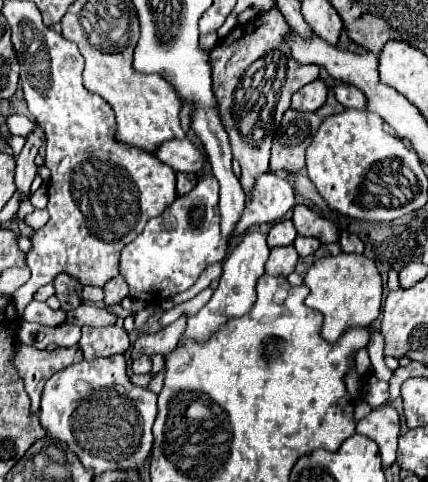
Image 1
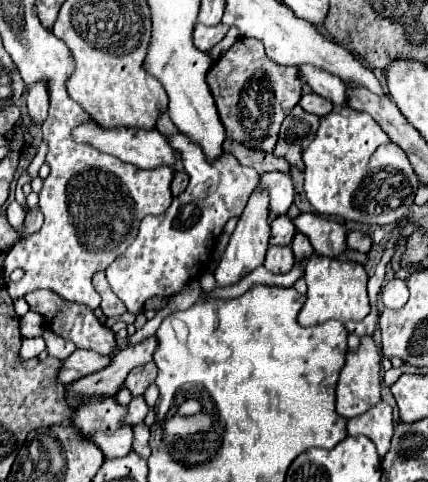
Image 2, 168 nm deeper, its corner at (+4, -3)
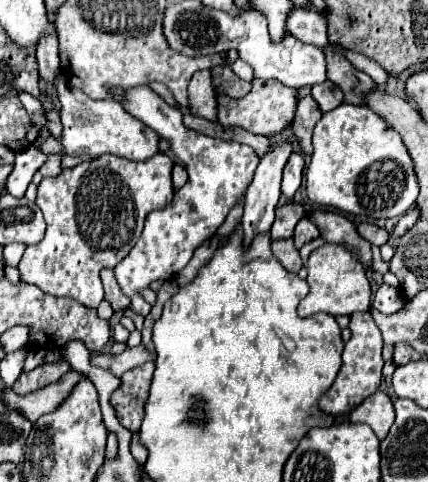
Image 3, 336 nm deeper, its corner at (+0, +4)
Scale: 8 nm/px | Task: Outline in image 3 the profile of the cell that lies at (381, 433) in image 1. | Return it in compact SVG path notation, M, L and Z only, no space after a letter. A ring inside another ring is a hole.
M376 391L374 395L366 397L366 401L362 401L362 405L358 405L350 413L350 421L370 425L376 437L384 439L394 423L394 407L390 397L382 391Z

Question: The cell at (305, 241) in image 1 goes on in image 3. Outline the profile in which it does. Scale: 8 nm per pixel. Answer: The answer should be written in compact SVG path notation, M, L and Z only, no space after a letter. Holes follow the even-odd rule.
M304 217L298 225L296 225L296 229L294 229L294 245L296 245L296 249L300 249L304 243L308 243L308 241L312 241L312 239L316 239L320 235L320 231L318 231L318 227L312 223L312 219L310 217Z

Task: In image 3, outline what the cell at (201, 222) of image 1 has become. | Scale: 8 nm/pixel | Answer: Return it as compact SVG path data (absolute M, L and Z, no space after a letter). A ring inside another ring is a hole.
M140 85L134 89L110 87L110 95L126 109L126 113L146 123L160 137L168 139L172 145L172 153L182 161L182 165L188 171L188 181L182 189L174 193L172 205L162 211L152 211L146 217L142 237L128 253L128 257L114 267L122 291L132 301L130 307L138 315L146 317L150 313L150 305L140 297L138 291L148 287L154 279L174 279L178 271L182 271L188 265L188 261L194 255L194 249L218 231L228 211L236 205L244 189L250 185L260 157L254 153L254 149L238 141L214 139L196 131L188 131L182 123L182 113L176 107L162 101L162 97L158 97L148 85Z

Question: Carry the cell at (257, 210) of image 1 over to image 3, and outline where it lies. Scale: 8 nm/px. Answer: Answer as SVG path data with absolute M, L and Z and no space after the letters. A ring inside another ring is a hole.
M294 151L284 167L284 179L282 179L282 195L292 199L292 195L298 191L302 183L302 169L304 169L304 155L300 151Z

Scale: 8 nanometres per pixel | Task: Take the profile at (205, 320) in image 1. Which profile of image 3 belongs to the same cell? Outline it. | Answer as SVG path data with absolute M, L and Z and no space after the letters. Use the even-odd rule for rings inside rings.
M290 141L278 143L276 149L268 151L262 159L260 165L254 173L254 179L246 191L246 203L244 203L244 215L242 215L242 229L244 229L244 241L250 243L258 233L270 231L272 223L274 223L274 209L278 205L280 199L280 181L282 181L282 169L288 161L288 157L292 155L292 145Z

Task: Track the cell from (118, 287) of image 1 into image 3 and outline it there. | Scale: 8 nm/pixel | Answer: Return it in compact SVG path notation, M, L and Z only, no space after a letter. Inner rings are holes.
M112 269L102 271L102 283L104 283L104 299L114 307L114 311L122 311L130 305L130 299L122 293L122 289L118 289L118 281Z

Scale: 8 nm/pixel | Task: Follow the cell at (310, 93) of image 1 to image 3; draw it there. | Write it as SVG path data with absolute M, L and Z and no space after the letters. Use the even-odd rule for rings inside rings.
M324 81L322 85L314 85L312 87L312 97L320 105L322 113L328 113L328 111L336 109L344 101L342 89L338 89L338 85L334 85L332 81Z

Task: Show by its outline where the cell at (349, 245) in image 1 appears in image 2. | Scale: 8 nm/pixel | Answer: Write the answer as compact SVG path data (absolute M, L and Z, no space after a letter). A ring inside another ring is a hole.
M350 232L348 238L346 238L346 244L348 244L350 250L358 250L358 252L366 254L370 250L370 246L372 246L372 240L362 232Z

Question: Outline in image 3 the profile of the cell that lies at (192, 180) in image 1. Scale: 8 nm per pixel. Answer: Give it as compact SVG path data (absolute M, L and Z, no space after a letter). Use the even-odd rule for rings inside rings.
M176 163L174 169L172 169L172 183L174 183L174 189L180 189L186 181L188 181L186 169L184 169L180 163Z

